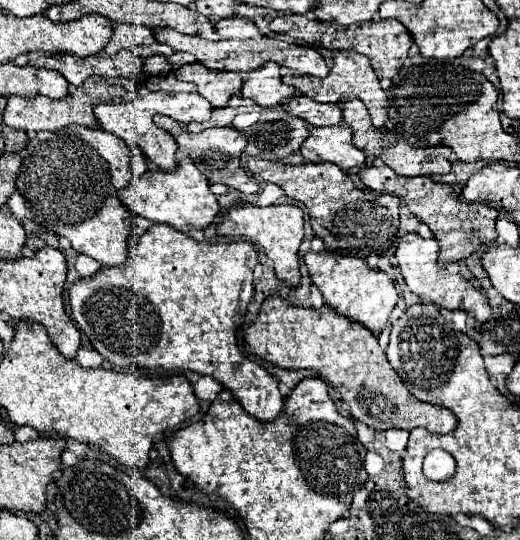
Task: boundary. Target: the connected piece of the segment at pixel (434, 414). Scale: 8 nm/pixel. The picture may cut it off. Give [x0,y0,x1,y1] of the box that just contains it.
[245,296,457,434]

